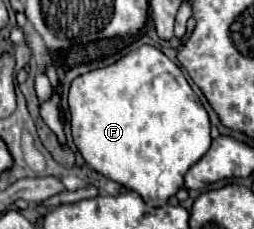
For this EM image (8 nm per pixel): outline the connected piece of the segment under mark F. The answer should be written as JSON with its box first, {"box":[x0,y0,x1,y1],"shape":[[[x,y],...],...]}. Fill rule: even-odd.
{"box":[69,46,211,206],"shape":[[[139,46],[121,60],[77,76],[69,88],[71,134],[85,162],[101,176],[137,192],[147,204],[163,206],[183,186],[185,172],[211,146],[209,116],[175,62],[153,46]]]}

